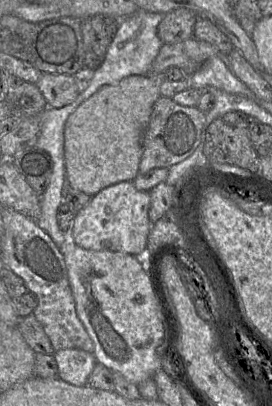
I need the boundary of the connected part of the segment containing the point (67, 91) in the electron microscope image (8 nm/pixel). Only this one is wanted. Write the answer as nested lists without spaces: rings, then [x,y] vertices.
[[[43,73],[36,86],[50,108],[69,105],[79,95],[74,75]]]

